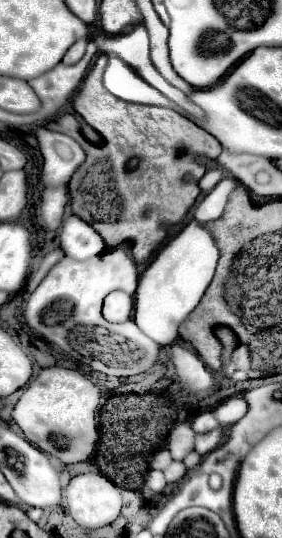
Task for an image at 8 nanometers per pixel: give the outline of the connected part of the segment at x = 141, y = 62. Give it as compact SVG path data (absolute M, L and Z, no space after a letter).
M143 22L135 24L135 28L129 34L123 36L107 36L103 42L103 48L107 52L115 52L119 58L123 58L143 80L147 80L153 88L163 92L167 98L171 98L175 104L185 108L185 94L171 86L153 66L149 58L149 34Z

